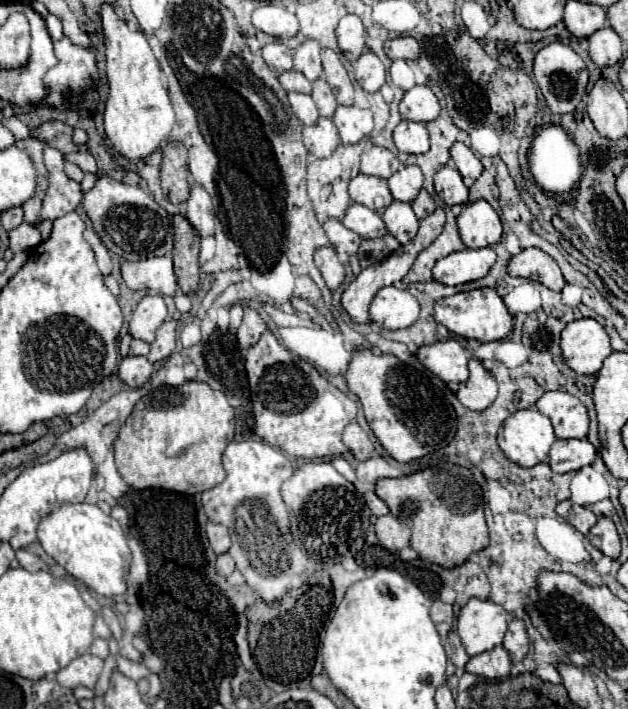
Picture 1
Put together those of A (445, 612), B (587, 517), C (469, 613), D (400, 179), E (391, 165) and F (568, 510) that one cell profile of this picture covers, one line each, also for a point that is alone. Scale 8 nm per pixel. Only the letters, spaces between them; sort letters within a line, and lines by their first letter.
A
B F
C
D
E

